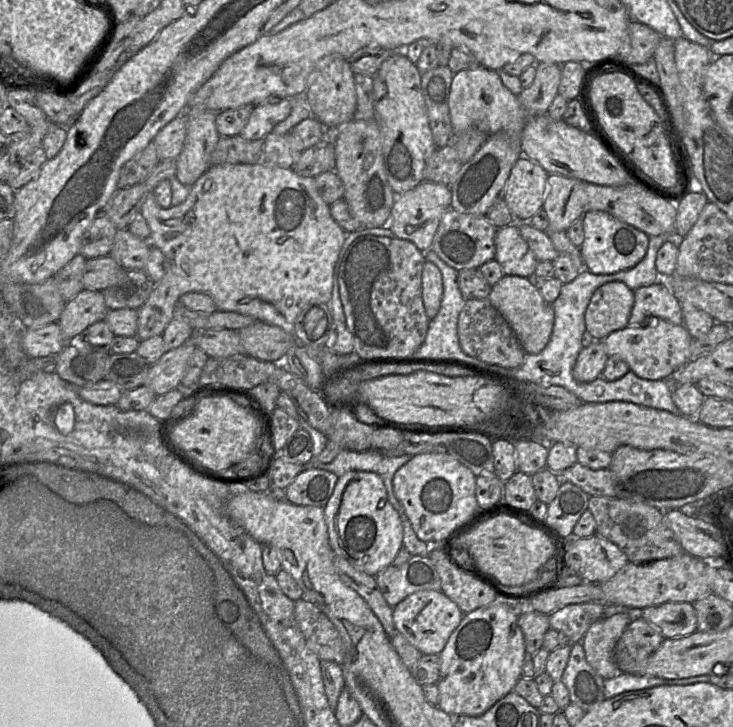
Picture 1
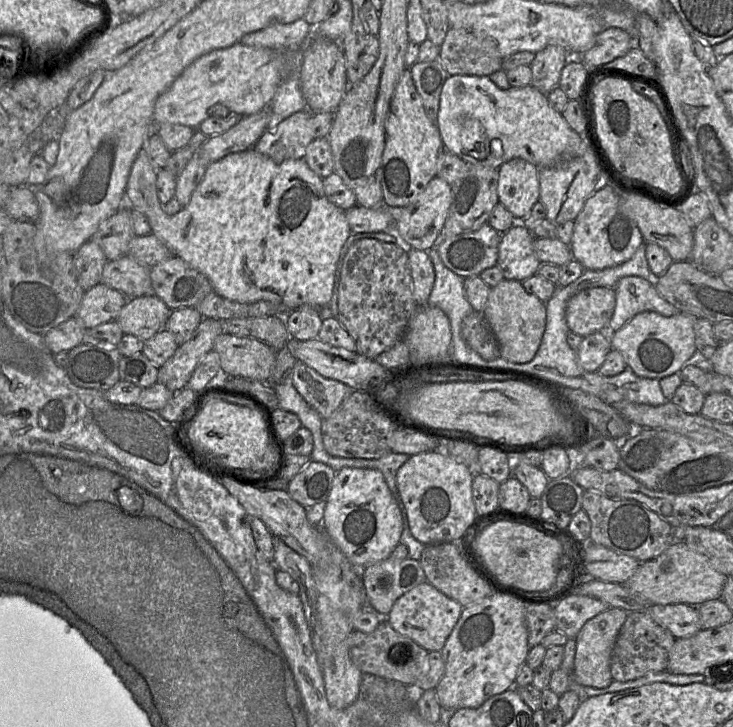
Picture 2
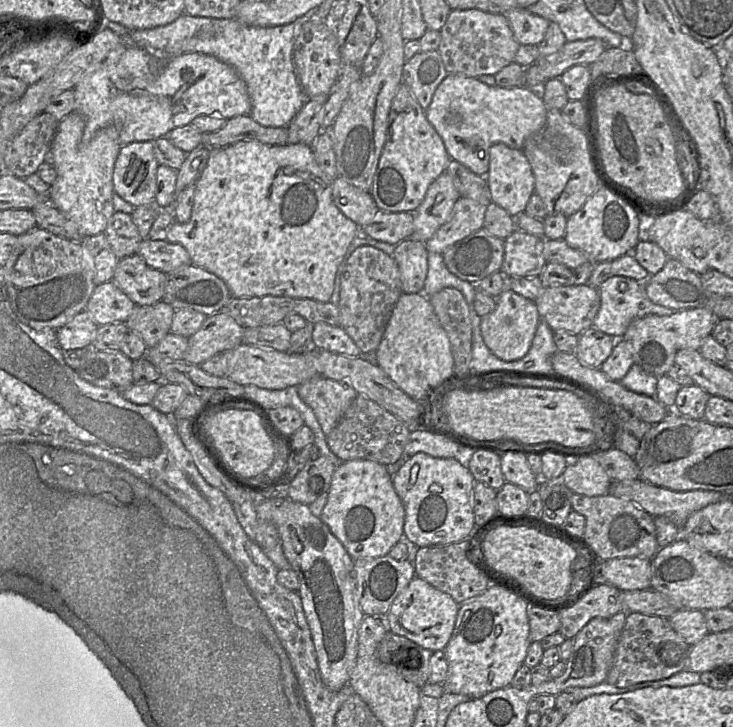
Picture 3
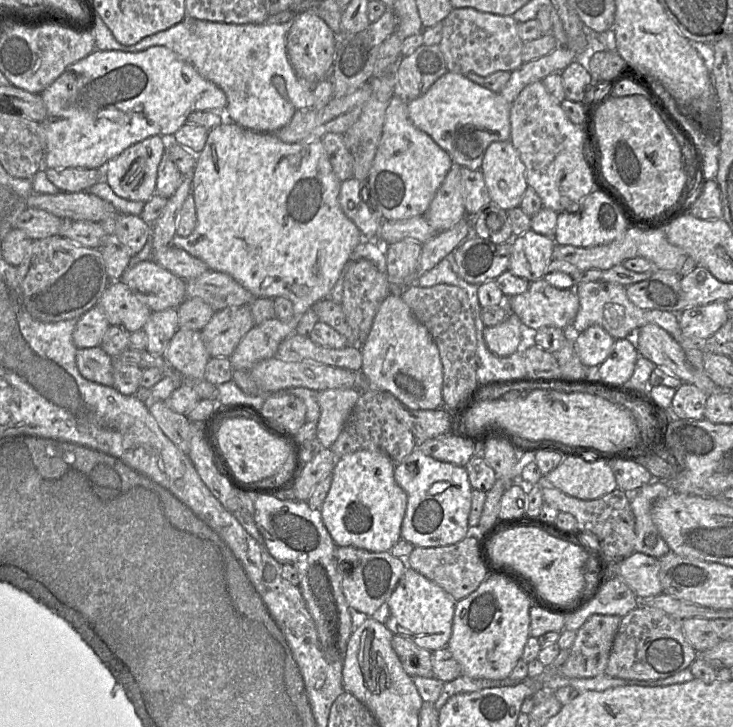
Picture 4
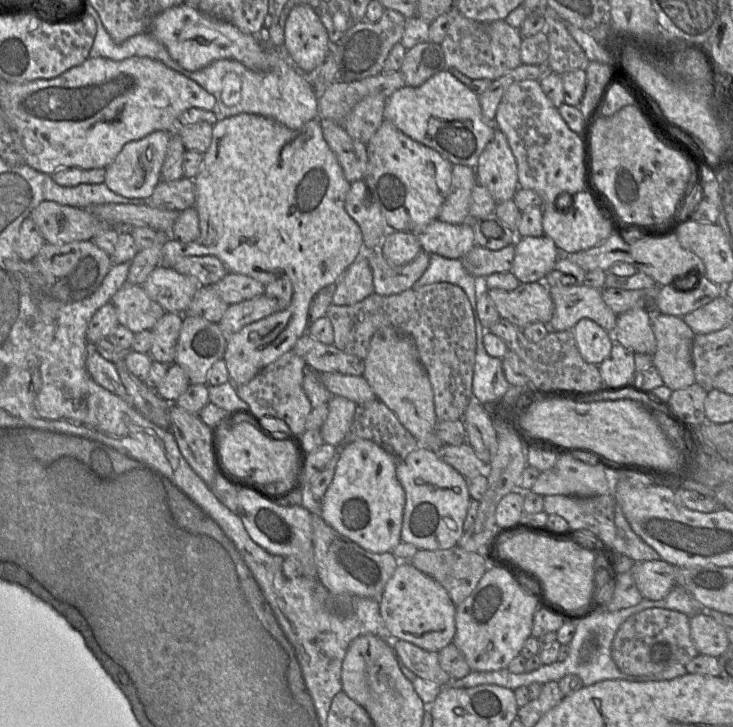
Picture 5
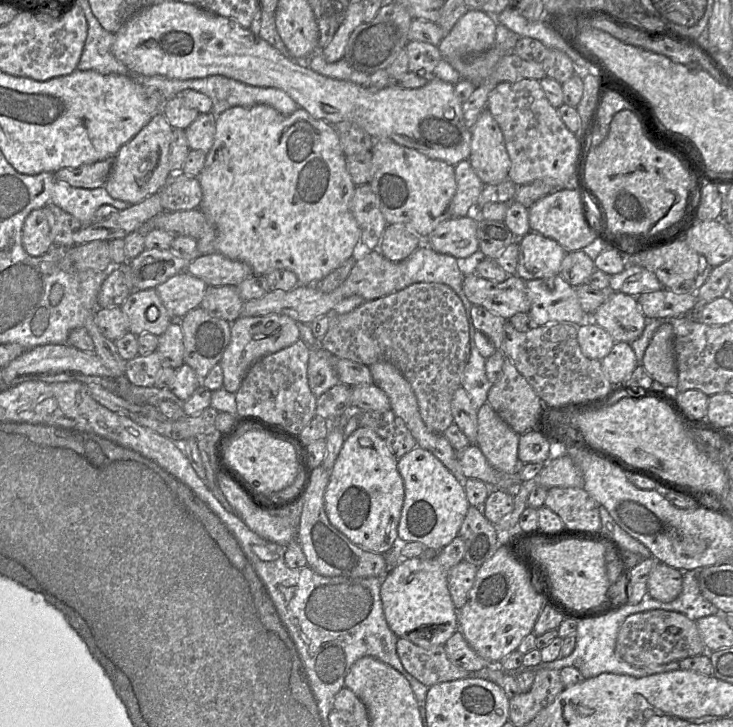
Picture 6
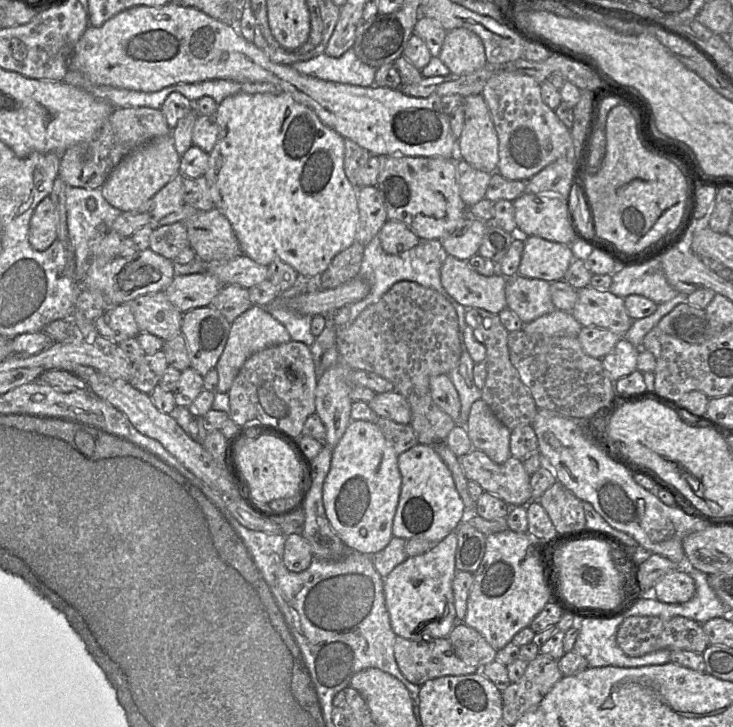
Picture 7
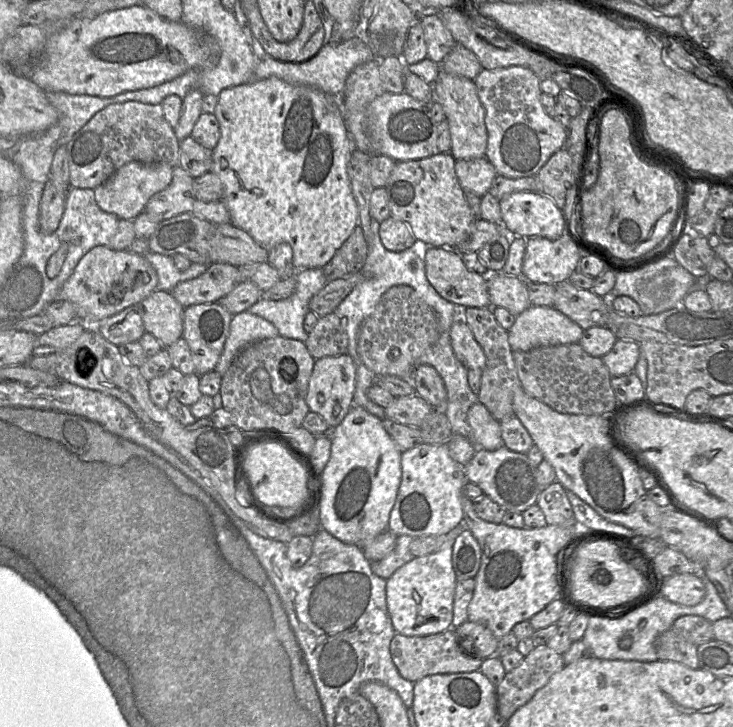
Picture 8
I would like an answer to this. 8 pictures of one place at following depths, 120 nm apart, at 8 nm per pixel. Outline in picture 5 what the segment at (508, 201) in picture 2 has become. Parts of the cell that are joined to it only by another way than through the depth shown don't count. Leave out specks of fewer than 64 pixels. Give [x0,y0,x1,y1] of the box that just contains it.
[475,127,518,203]

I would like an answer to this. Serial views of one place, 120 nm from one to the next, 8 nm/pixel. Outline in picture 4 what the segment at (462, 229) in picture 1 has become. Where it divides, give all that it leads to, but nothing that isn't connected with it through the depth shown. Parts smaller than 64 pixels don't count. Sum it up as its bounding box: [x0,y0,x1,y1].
[449,235,511,285]

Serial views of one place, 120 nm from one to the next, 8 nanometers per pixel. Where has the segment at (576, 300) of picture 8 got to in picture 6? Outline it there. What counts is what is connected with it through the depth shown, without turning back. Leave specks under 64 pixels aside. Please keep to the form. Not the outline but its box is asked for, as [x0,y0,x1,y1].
[592,292,646,342]

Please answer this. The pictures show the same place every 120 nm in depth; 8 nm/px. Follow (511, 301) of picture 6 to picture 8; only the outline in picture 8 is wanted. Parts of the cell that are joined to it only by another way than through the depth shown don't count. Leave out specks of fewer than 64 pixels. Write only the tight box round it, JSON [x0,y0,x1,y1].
[425,247,491,308]

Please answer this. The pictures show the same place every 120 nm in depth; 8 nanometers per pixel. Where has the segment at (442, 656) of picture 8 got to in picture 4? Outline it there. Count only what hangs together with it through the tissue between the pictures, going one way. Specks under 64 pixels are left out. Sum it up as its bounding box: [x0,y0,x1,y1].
[392,636,433,677]

